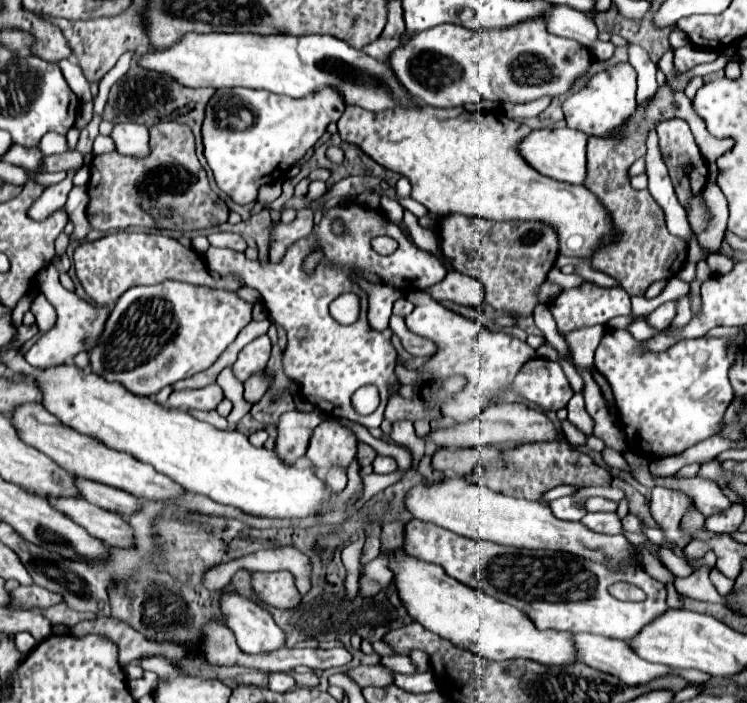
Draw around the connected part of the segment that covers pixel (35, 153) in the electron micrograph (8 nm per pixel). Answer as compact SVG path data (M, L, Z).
M13 146L13 150L9 150L9 154L5 156L5 162L17 164L25 170L39 170L43 164L43 154L37 148L25 148L25 146Z

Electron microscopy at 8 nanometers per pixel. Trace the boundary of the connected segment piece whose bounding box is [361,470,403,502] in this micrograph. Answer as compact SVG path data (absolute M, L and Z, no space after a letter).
M361 472L361 480L363 480L363 502L367 502L371 496L383 492L387 486L391 486L393 482L397 482L399 478L403 476L403 472L393 472L393 474L387 474L387 476L379 476L379 474L363 474Z

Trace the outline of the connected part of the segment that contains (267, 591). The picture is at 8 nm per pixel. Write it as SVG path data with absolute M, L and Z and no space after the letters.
M277 572L277 574L251 574L251 588L257 598L273 608L293 610L301 604L301 596L295 588L291 572Z

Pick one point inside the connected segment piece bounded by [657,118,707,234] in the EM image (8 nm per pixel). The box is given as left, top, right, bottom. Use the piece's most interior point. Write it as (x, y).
(687, 169)

